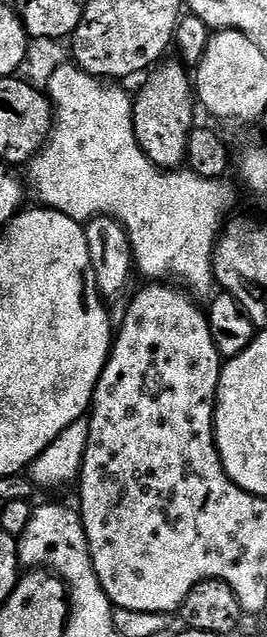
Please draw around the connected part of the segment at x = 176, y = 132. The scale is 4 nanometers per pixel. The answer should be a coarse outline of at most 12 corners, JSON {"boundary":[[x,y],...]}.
{"boundary":[[162,60],[133,97],[137,146],[166,171],[186,164],[195,85]]}

